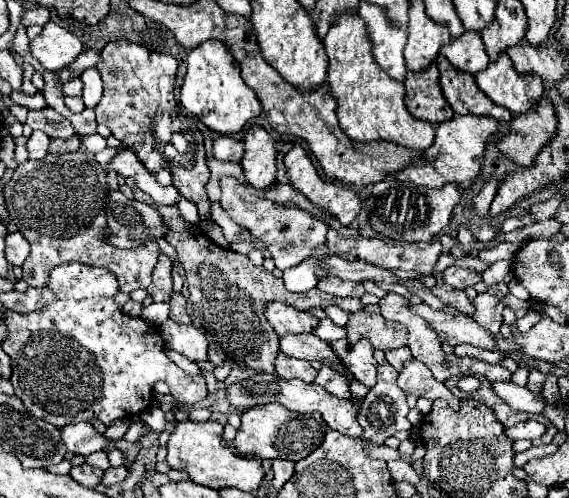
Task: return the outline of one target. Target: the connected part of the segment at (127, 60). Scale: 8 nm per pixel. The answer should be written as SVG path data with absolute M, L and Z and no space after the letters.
M128 40L110 42L100 54L102 60L96 64L96 68L104 82L104 96L94 108L96 122L106 124L124 146L134 150L146 170L170 170L172 186L198 206L202 220L208 220L210 202L204 186L208 184L210 170L206 166L204 138L192 116L182 112L174 98L176 60L160 52L150 52L148 48Z

